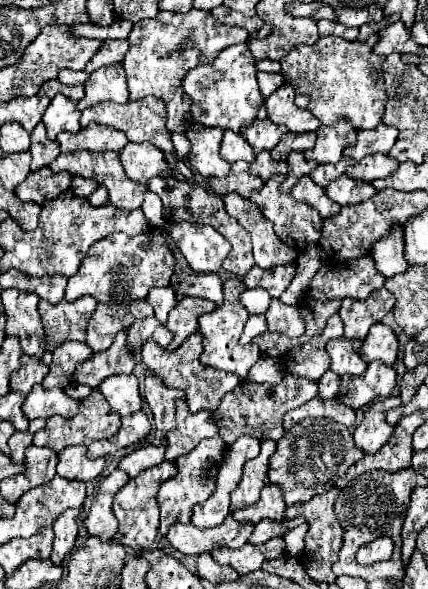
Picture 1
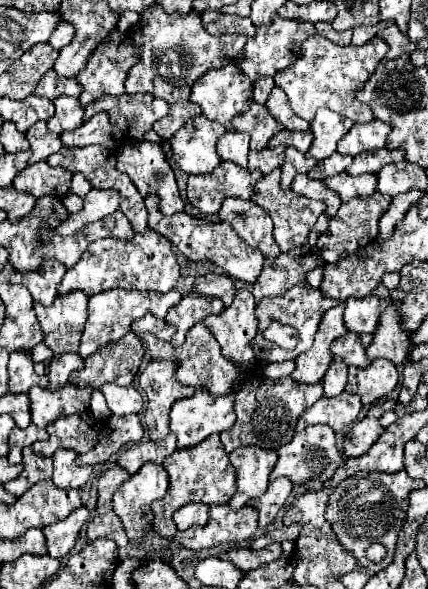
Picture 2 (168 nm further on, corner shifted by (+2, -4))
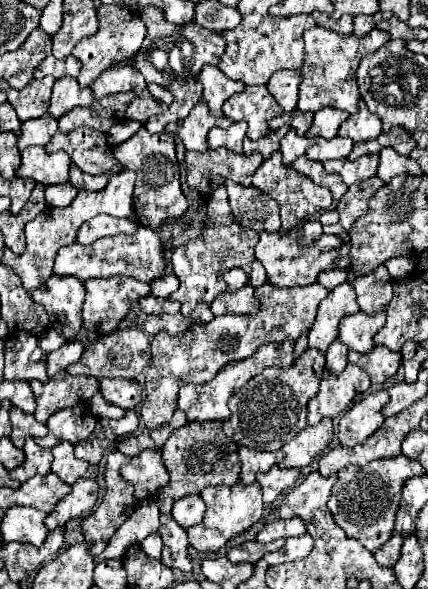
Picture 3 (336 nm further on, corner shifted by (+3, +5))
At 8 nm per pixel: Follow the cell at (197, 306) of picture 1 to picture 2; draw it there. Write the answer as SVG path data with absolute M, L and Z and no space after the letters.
M188 292L180 304L172 306L166 314L166 322L170 322L172 326L176 326L176 334L170 340L172 346L182 346L184 338L188 334L188 330L202 322L206 316L210 314L220 314L224 310L224 304L218 298L206 298L194 292Z

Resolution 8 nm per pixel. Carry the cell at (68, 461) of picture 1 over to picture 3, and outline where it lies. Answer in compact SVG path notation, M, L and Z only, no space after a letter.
M71 443L55 445L51 451L53 451L51 471L55 475L59 475L59 479L65 481L67 485L73 485L77 479L81 479L87 473L89 465L85 465L85 461L75 457Z

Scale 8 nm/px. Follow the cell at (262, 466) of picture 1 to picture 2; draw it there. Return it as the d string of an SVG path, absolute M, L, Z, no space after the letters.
M246 446L244 450L234 450L234 454L228 456L230 458L230 464L234 466L236 470L236 494L232 496L232 500L228 502L232 506L232 510L238 510L242 508L250 498L260 498L266 488L268 488L268 476L278 460L276 452L274 450L262 450L260 446Z

